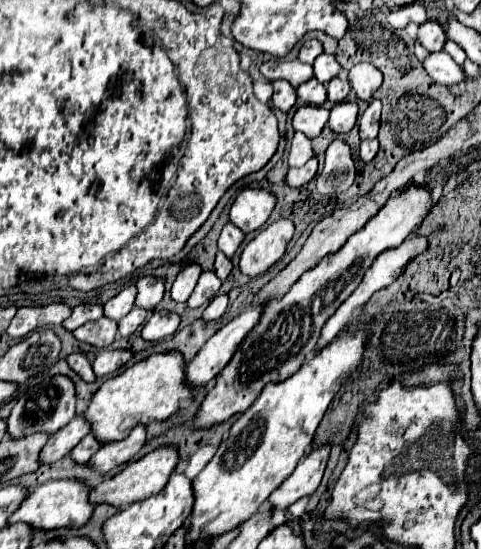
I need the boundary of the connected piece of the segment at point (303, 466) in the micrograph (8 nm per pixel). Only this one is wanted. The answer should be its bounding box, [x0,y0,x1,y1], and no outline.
[268,444,330,510]

